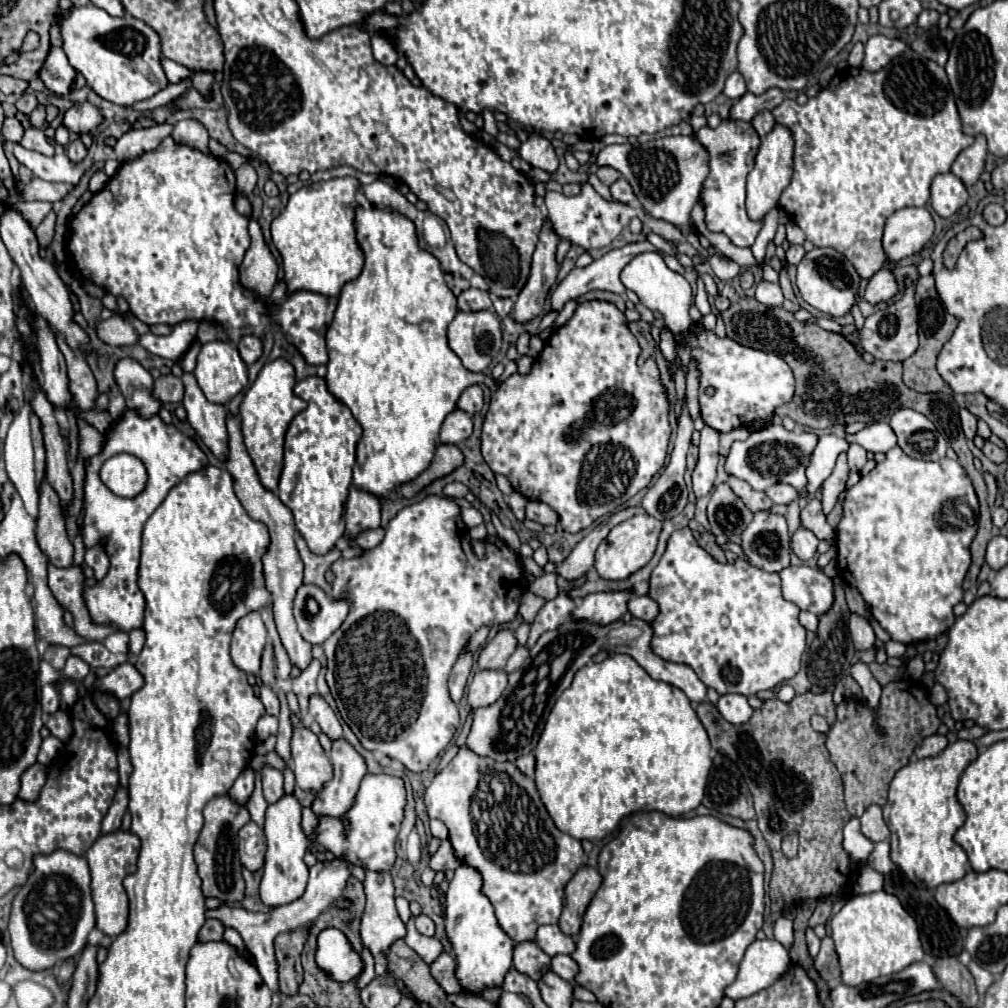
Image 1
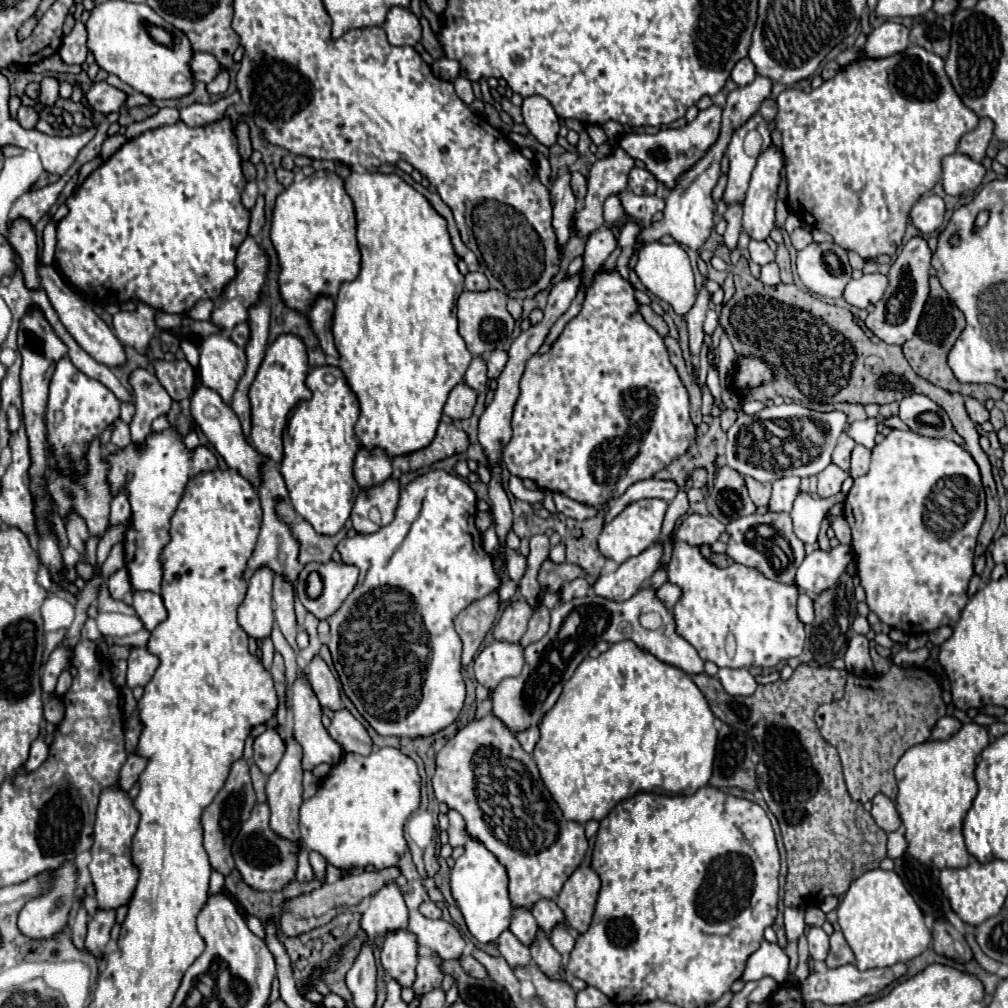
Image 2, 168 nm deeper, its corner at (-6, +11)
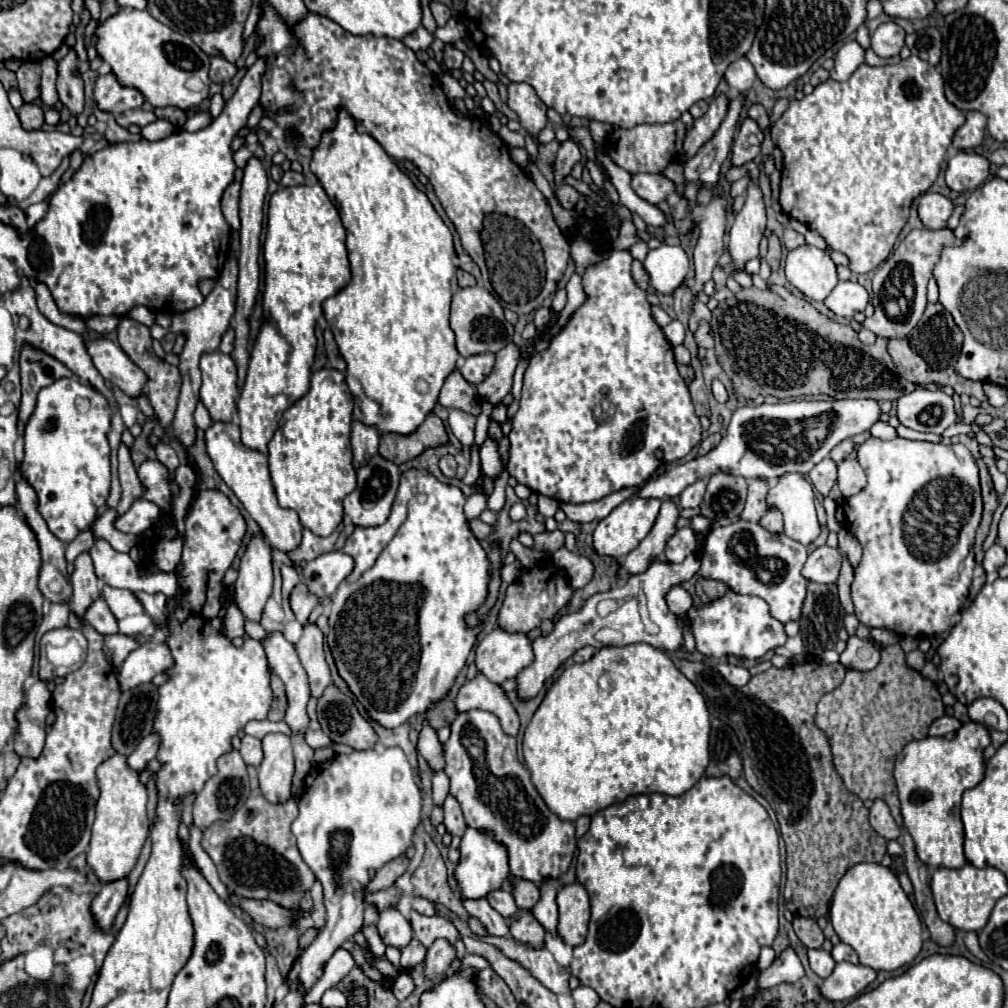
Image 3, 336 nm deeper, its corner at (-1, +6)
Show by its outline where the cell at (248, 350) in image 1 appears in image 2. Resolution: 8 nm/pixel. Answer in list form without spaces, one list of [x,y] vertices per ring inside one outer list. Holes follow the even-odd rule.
[[[248,322],[238,324],[238,326],[230,332],[230,338],[232,338],[232,342],[236,342],[240,348],[246,348],[246,344],[248,344],[248,340],[250,340],[250,324],[248,324]]]

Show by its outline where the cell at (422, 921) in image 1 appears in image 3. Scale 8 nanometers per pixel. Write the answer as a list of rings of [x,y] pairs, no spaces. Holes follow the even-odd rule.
[[[415,897],[413,899],[413,909],[423,913],[423,915],[435,915],[435,905],[423,897]]]

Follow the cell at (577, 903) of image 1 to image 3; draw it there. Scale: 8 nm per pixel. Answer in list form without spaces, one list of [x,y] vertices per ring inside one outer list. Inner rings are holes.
[[[571,883],[561,887],[557,893],[559,905],[559,925],[557,933],[561,941],[571,947],[577,947],[585,941],[587,923],[589,923],[589,895],[583,885]]]

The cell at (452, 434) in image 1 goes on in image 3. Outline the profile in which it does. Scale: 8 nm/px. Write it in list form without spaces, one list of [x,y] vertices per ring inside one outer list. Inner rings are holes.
[[[459,369],[451,371],[439,391],[439,403],[447,409],[461,409],[471,415],[481,413],[481,403],[475,387],[459,373]]]

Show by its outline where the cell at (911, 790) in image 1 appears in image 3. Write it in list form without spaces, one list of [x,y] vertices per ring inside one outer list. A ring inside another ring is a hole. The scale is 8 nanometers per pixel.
[[[969,721],[953,737],[925,737],[911,741],[895,763],[895,781],[901,799],[905,829],[915,841],[917,855],[929,867],[959,869],[967,863],[963,853],[963,823],[959,817],[961,795],[985,777],[983,751],[991,743],[983,723]]]

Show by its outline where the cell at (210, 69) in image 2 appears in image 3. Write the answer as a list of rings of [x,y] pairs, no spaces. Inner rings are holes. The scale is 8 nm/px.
[[[213,57],[211,59],[211,71],[209,71],[209,77],[213,83],[227,83],[233,79],[233,75],[237,73],[237,65],[235,63],[229,63],[225,57]]]

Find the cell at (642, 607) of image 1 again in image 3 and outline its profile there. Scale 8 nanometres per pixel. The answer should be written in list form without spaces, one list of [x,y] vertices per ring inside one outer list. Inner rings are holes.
[[[673,587],[667,593],[667,605],[677,617],[687,617],[689,609],[693,607],[693,597],[683,587]]]

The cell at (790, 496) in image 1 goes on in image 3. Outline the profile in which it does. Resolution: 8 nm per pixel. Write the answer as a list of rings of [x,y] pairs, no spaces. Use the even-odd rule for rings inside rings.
[[[769,509],[765,517],[759,521],[759,525],[771,533],[783,533],[783,517],[777,509]]]

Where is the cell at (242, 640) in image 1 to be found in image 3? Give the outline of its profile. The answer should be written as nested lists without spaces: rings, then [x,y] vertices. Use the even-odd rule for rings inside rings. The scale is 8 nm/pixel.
[[[253,535],[239,563],[235,581],[235,599],[239,609],[251,621],[259,621],[263,607],[271,595],[271,545],[261,535]]]

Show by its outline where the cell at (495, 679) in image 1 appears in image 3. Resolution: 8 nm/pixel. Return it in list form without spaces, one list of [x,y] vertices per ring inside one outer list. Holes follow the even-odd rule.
[[[501,627],[487,633],[477,645],[477,669],[493,683],[503,683],[531,665],[533,649],[525,633],[509,633]]]

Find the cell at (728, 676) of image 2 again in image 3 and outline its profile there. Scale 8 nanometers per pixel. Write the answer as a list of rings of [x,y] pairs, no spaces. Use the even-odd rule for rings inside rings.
[[[719,663],[717,665],[717,671],[735,687],[743,687],[747,681],[749,681],[749,671],[747,667],[741,667],[741,665],[729,665],[729,663]]]

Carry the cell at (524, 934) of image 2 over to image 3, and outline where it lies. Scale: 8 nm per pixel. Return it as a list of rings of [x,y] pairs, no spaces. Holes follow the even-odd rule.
[[[497,889],[495,893],[491,893],[491,897],[487,897],[489,905],[493,909],[497,909],[505,919],[509,919],[513,913],[517,913],[517,905],[513,895],[509,893],[509,889]]]

